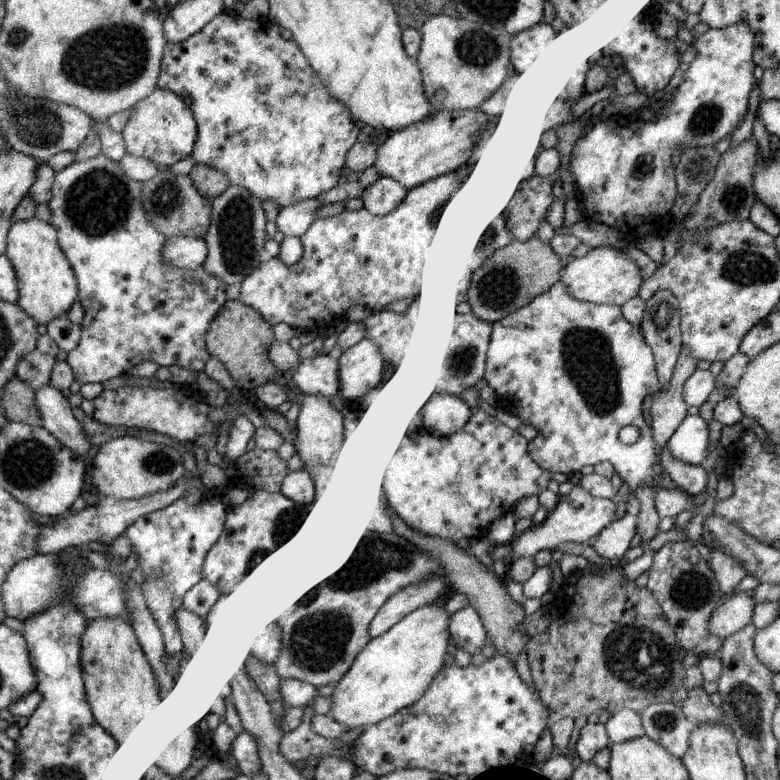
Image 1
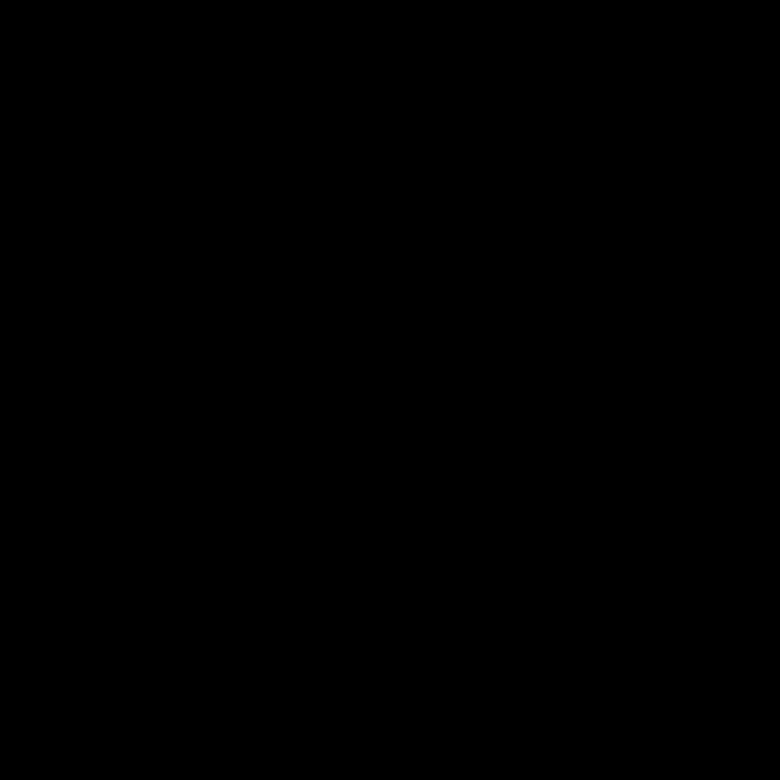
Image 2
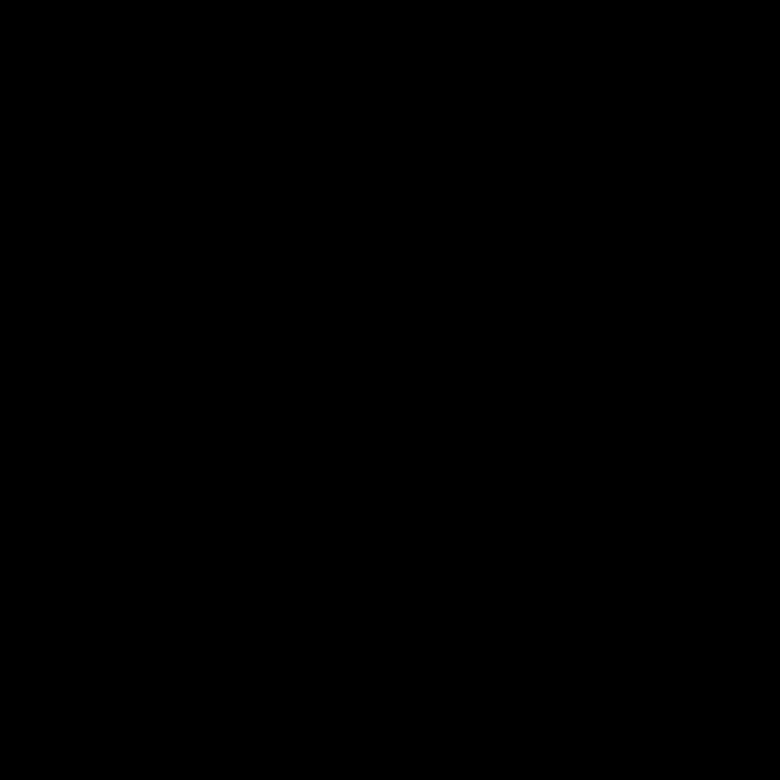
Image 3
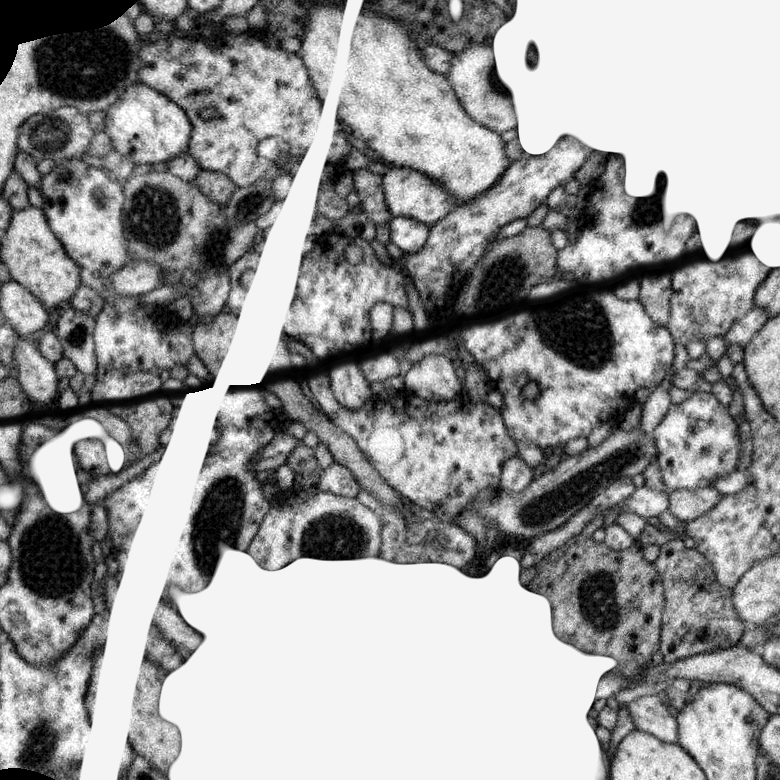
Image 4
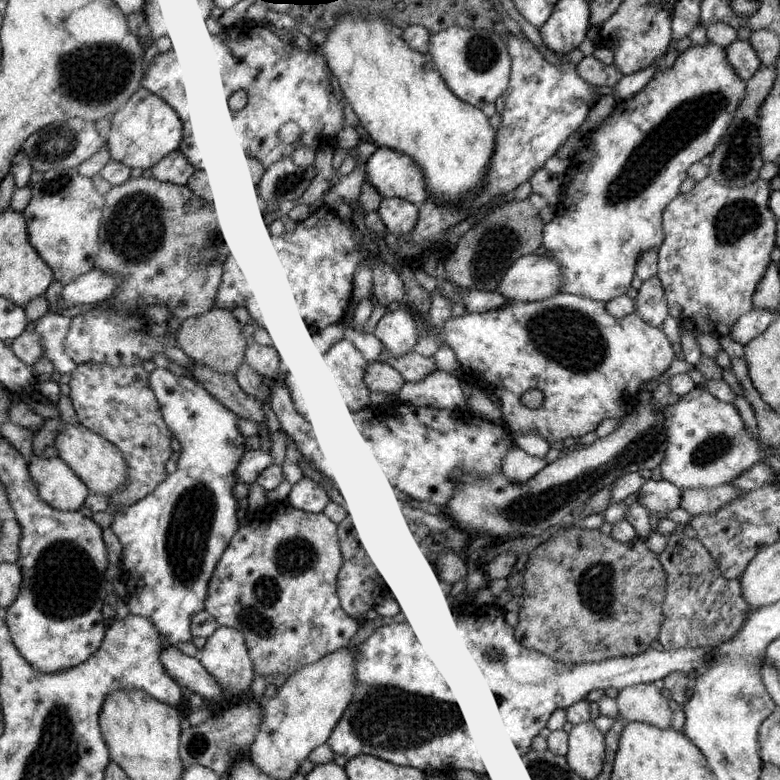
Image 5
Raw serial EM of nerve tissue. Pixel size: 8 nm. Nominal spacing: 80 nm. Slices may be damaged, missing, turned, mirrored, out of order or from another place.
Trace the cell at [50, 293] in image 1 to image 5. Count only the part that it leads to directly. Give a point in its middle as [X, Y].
[4, 256]

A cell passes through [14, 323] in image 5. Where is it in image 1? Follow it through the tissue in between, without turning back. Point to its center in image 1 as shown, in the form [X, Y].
[0, 272]

